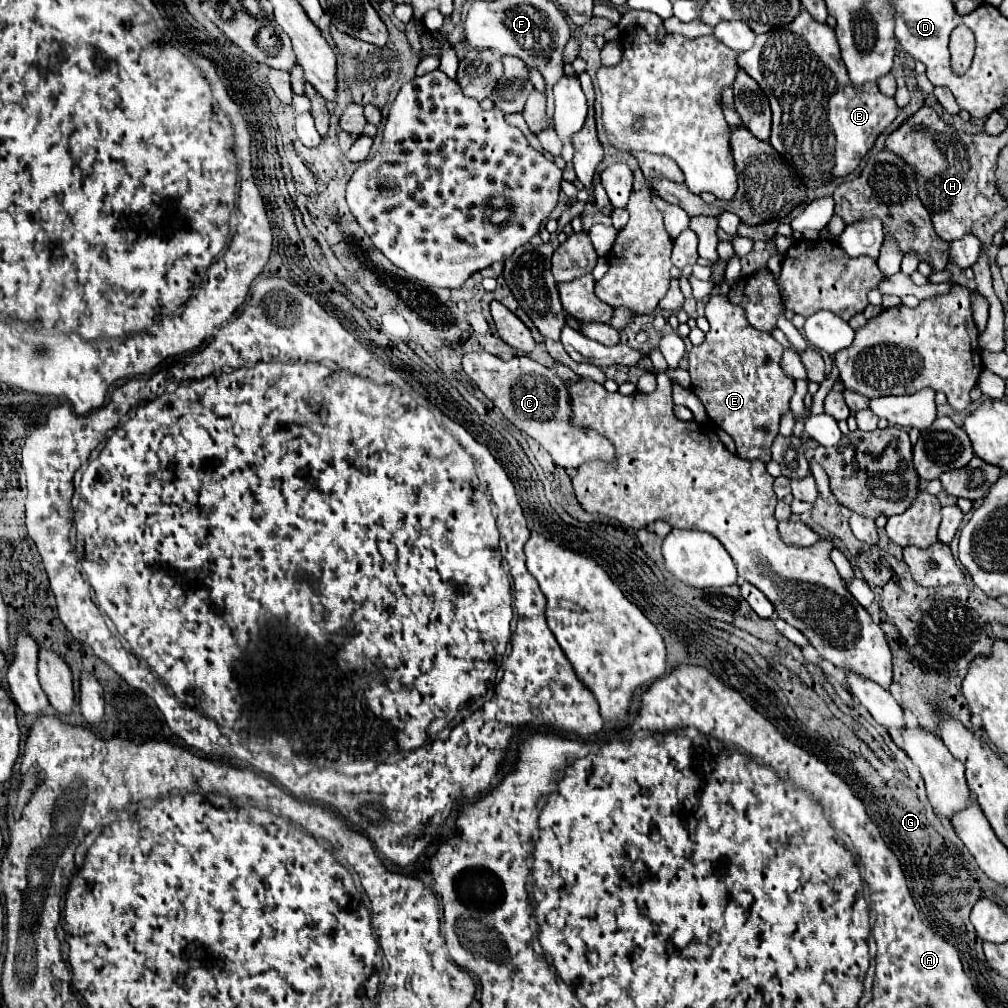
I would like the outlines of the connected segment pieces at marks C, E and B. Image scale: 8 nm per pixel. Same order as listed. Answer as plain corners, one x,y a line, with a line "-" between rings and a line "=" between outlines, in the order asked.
471,351
463,355
463,371
515,427
533,437
557,465
565,469
577,469
577,465
589,459
611,461
613,449
605,437
595,435
595,431
575,429
569,425
571,405
567,387
553,369
547,369
527,355
515,355
509,361
503,361
501,357
487,351
=
711,295
705,305
711,325
705,341
689,351
691,389
707,409
709,419
731,435
741,459
771,461
771,443
779,433
779,419
789,411
795,381
789,379
779,361
783,347
763,331
749,325
743,311
725,295
=
801,11
799,17
781,31
757,35
755,45
737,57
737,65
759,83
771,103
773,125
769,143
791,163
809,189
817,189
833,179
851,175
859,167
859,161
873,149
877,137
899,113
895,99
883,95
877,85
867,83
863,91
851,85
845,63
839,55
835,31
827,23
817,23
807,11

